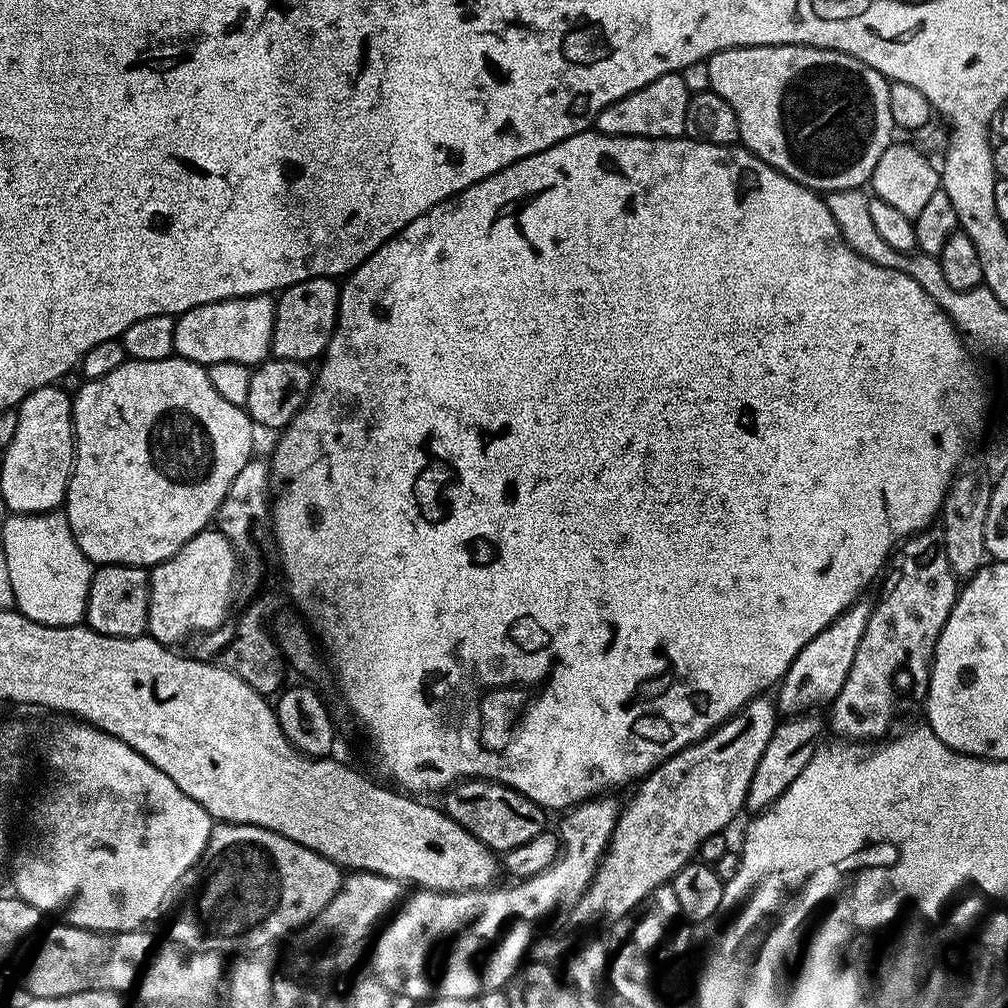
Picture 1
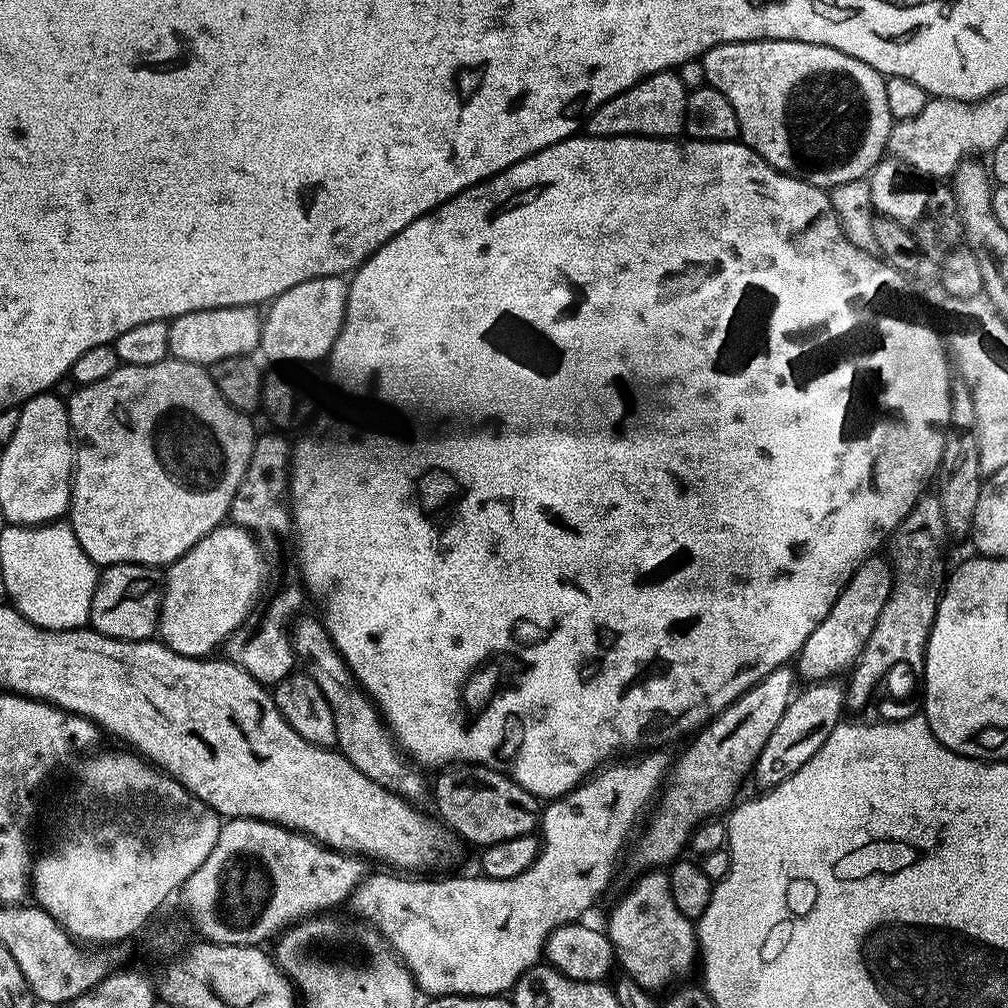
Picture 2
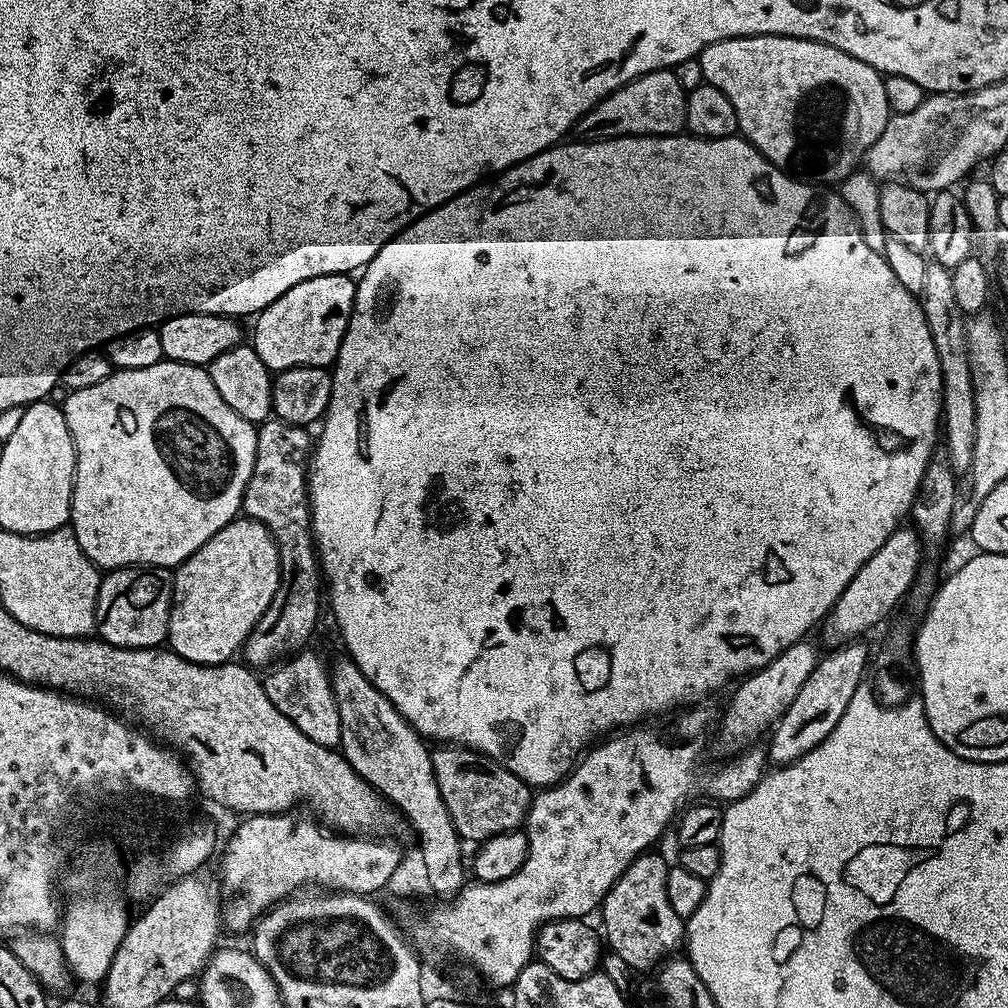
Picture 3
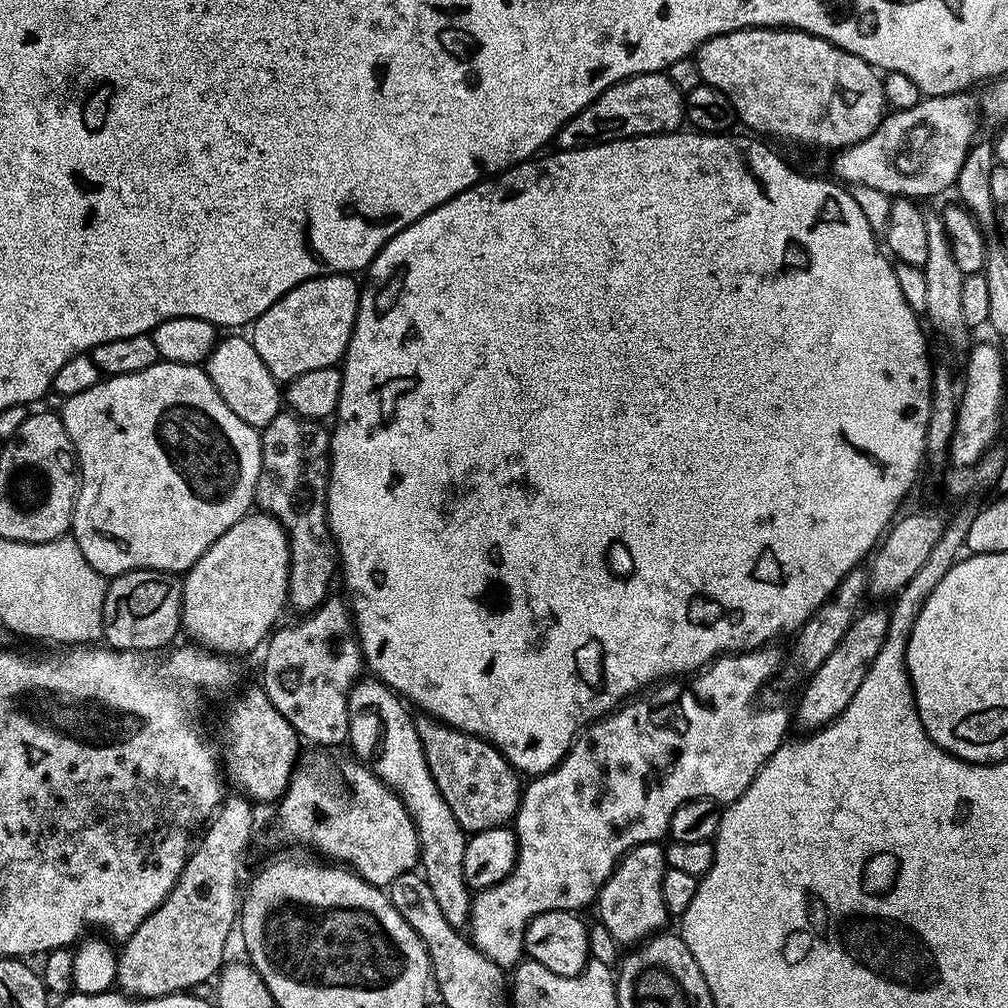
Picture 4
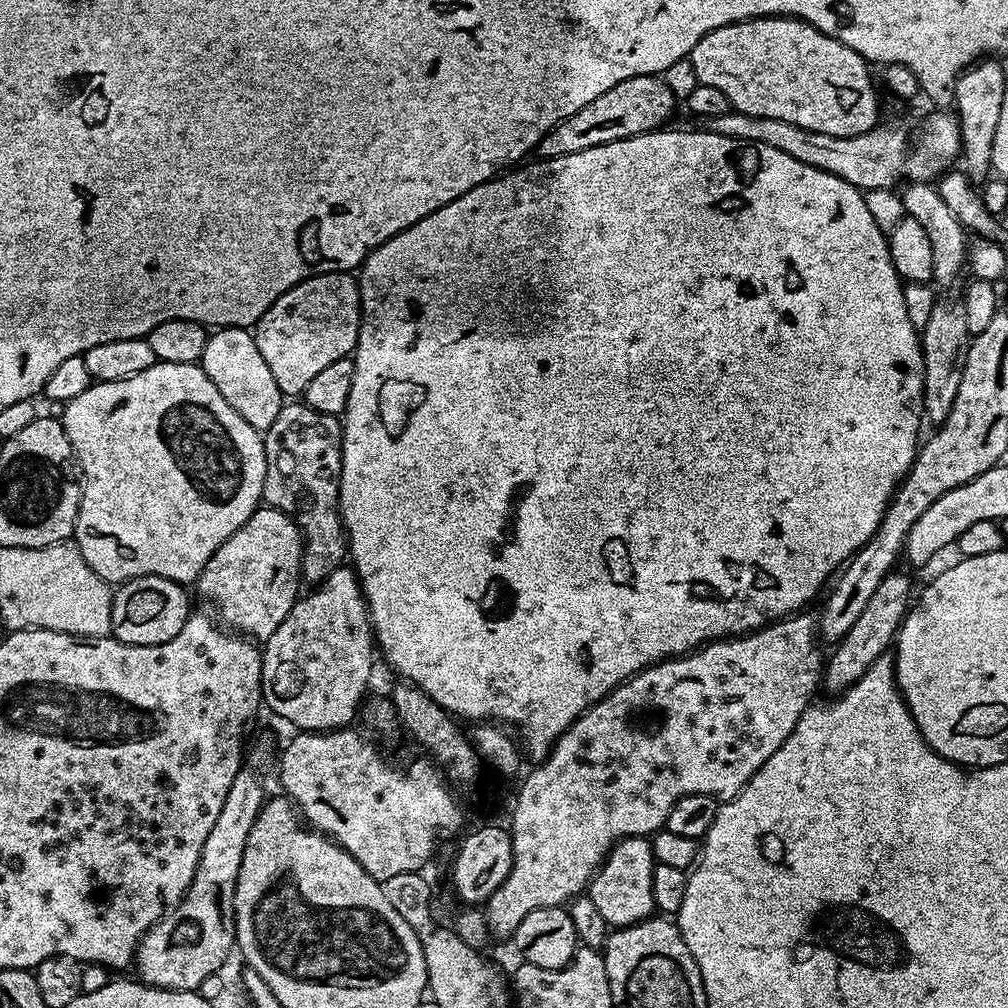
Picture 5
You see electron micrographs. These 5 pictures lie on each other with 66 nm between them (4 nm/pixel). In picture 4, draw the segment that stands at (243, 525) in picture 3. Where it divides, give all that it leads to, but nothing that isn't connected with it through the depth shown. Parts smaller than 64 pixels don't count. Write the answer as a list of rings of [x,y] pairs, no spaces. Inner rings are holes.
[[[252,510],[247,516],[234,522],[234,526],[230,526],[230,530],[226,530],[222,538],[215,540],[206,554],[202,554],[202,558],[198,558],[198,562],[194,562],[194,566],[183,573],[180,623],[183,631],[188,631],[187,639],[201,648],[207,648],[209,652],[219,652],[229,658],[244,656],[256,647],[259,649],[277,627],[276,619],[283,614],[288,604],[291,561],[292,551],[288,545],[288,536],[284,527],[273,516]]]

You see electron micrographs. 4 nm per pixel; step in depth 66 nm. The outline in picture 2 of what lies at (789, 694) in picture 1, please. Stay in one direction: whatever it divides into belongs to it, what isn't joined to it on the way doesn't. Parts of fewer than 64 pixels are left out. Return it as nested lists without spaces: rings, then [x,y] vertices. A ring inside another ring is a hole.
[[[880,558],[869,559],[852,577],[844,588],[830,614],[818,622],[814,634],[806,638],[800,655],[795,657],[794,668],[799,679],[804,682],[823,682],[839,677],[839,672],[847,673],[862,654],[874,626],[878,626],[878,614],[892,594],[894,568],[890,563],[883,564]]]

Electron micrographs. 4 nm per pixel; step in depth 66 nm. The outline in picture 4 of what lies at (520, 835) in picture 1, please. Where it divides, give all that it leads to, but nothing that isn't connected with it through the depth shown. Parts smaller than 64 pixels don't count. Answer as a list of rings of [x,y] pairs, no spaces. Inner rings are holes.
[[[427,714],[417,715],[415,724],[430,774],[458,826],[471,834],[511,825],[520,809],[522,776],[500,750],[481,736],[471,736],[469,732],[439,723]]]

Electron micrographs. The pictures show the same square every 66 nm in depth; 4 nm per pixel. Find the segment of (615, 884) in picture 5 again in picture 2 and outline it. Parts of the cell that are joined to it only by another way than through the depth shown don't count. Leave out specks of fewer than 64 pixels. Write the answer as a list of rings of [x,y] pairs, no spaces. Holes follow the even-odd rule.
[[[648,870],[643,873],[644,877],[617,902],[616,908],[620,912],[616,912],[608,920],[608,925],[606,925],[606,931],[608,937],[612,940],[612,949],[616,951],[616,959],[618,961],[619,967],[624,967],[623,971],[627,975],[633,976],[639,984],[643,986],[646,990],[653,990],[652,988],[664,988],[667,986],[671,980],[676,980],[679,976],[684,976],[692,968],[692,963],[695,965],[698,960],[698,941],[696,939],[696,930],[693,921],[689,920],[688,917],[682,914],[682,910],[678,910],[674,906],[674,894],[672,893],[672,887],[670,886],[670,878],[668,877],[668,872],[664,870]]]

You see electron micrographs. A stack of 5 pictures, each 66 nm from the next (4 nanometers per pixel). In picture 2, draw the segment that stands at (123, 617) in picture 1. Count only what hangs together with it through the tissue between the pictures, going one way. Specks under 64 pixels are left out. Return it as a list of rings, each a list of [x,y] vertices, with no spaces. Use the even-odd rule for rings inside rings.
[[[110,564],[99,573],[94,590],[94,602],[90,606],[90,624],[103,636],[115,640],[151,640],[157,635],[160,622],[160,598],[162,572],[151,564]]]

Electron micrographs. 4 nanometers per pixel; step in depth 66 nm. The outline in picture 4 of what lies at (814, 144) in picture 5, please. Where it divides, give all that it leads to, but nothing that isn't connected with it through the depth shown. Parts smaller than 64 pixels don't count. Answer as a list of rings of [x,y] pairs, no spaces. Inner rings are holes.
[[[967,91],[953,92],[940,96],[928,96],[918,102],[918,106],[910,106],[910,110],[889,111],[880,125],[862,142],[841,148],[835,153],[832,168],[845,185],[861,184],[873,190],[882,190],[890,198],[921,198],[920,196],[936,196],[953,187],[958,178],[958,170],[962,170],[962,162],[966,162],[966,154],[971,150],[976,133],[976,100]]]

